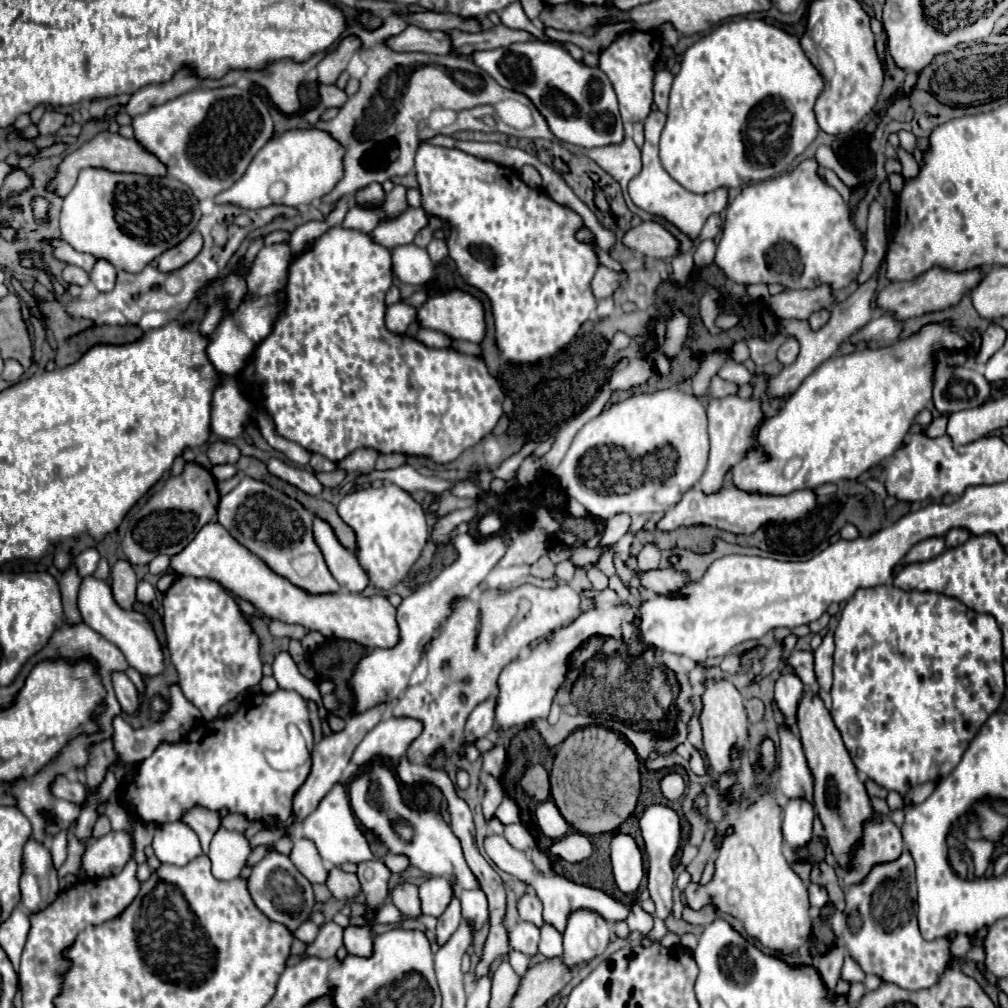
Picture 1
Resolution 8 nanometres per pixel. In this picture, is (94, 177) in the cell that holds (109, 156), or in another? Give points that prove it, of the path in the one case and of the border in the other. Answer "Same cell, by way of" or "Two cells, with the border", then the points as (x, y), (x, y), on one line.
Two cells, with the border (64, 198), (76, 184), (80, 171), (90, 167), (101, 167), (110, 171), (135, 173), (150, 177), (164, 178), (167, 176)

